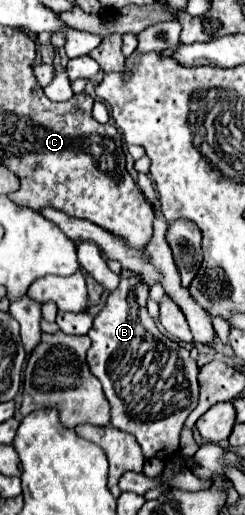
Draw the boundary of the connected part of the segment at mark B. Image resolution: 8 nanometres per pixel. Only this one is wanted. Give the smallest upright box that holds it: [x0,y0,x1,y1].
[88,274,198,462]

